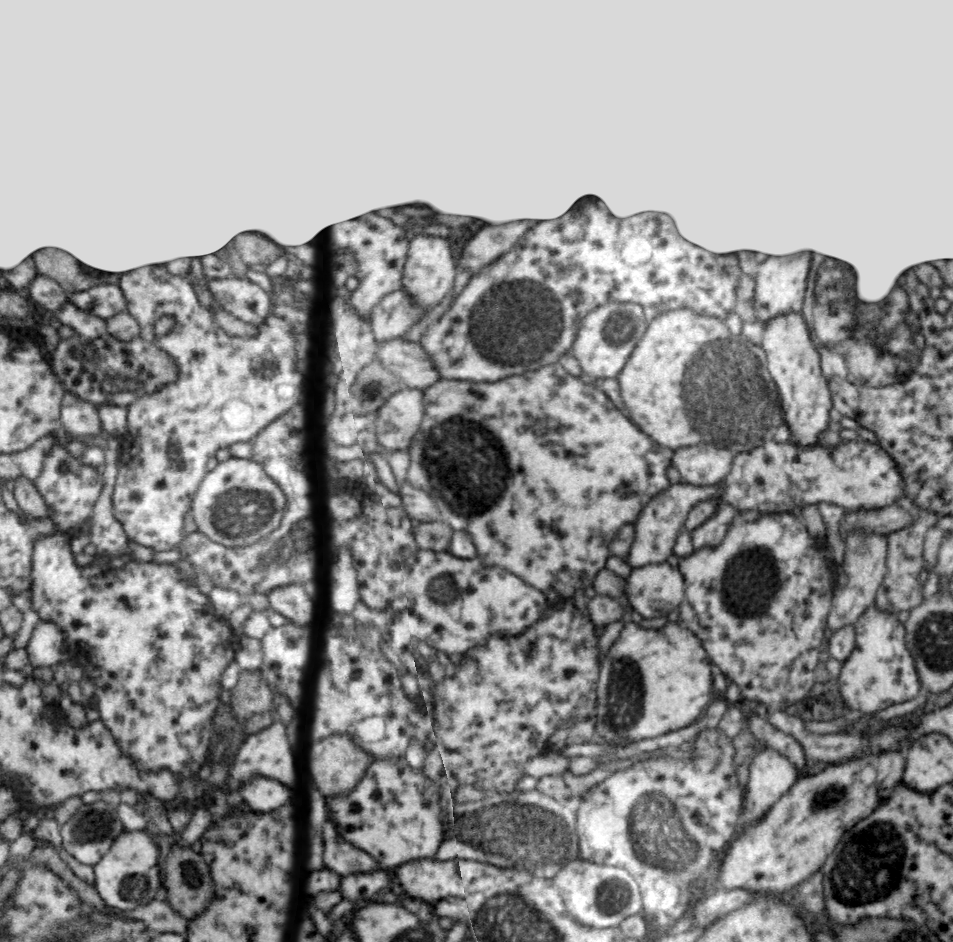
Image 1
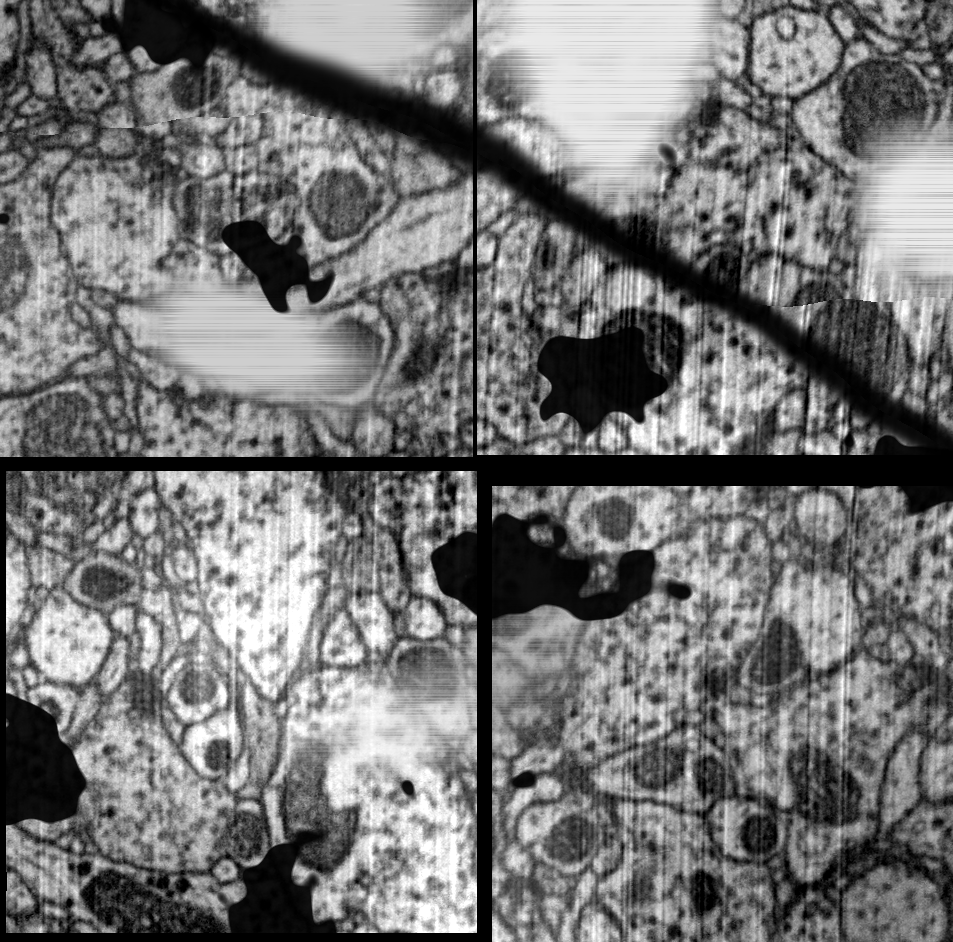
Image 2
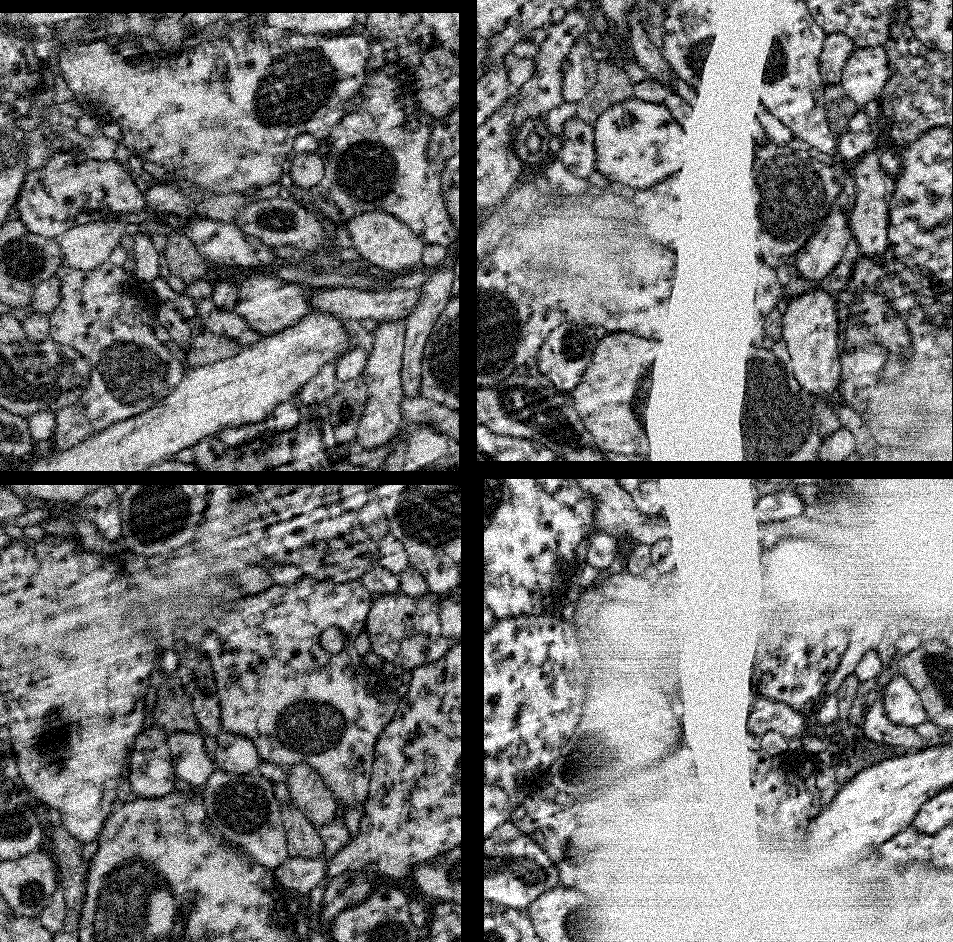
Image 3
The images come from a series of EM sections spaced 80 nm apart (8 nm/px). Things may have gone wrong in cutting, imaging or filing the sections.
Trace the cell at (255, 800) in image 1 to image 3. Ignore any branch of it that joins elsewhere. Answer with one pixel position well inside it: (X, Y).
(151, 773)

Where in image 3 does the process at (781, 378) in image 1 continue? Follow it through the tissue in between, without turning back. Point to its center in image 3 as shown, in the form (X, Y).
(810, 327)

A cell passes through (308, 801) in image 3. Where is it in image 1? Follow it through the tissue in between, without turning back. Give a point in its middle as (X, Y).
(338, 765)

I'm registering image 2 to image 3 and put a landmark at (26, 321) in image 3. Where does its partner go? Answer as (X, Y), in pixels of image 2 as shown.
(228, 153)

